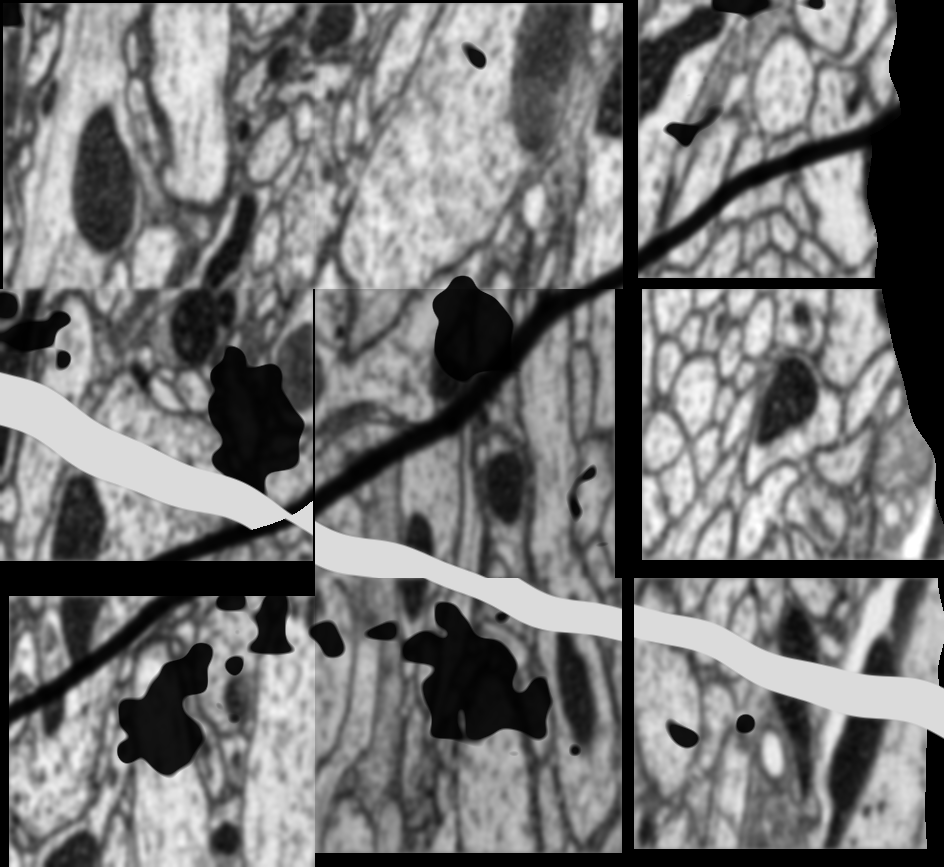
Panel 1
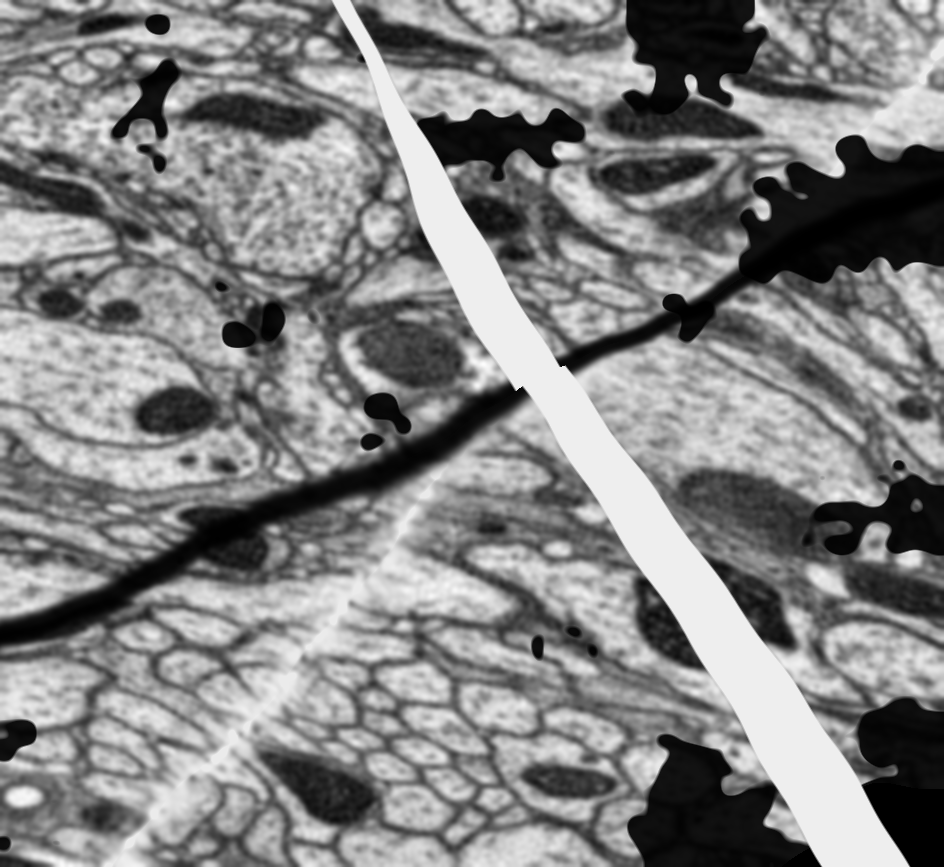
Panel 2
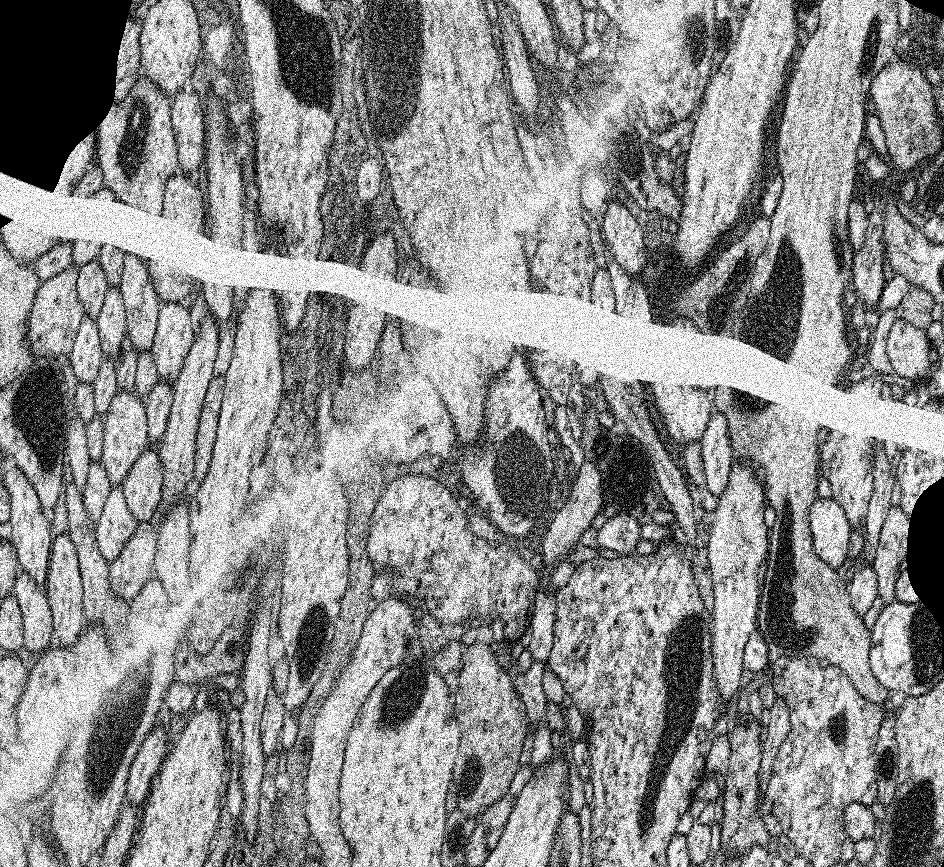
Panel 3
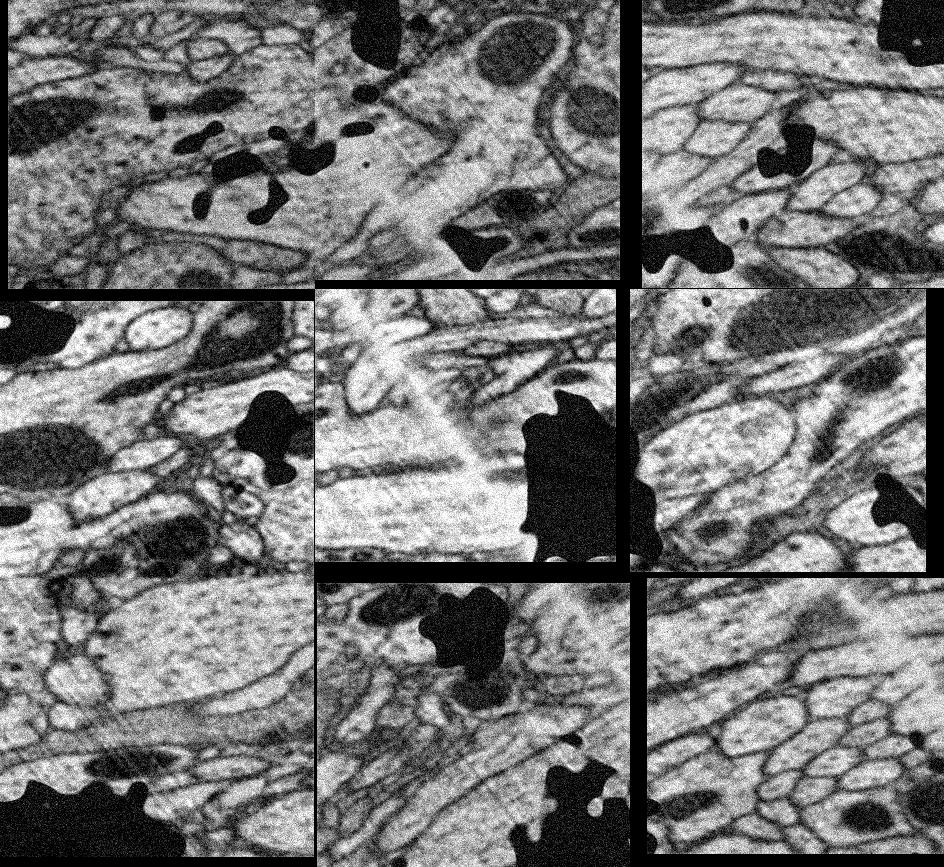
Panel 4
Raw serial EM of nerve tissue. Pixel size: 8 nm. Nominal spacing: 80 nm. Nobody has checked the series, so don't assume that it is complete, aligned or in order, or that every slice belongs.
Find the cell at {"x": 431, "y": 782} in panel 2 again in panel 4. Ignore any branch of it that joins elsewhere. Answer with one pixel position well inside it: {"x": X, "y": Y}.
{"x": 807, "y": 791}

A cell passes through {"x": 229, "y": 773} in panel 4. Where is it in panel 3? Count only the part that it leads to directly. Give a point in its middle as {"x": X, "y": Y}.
{"x": 274, "y": 711}

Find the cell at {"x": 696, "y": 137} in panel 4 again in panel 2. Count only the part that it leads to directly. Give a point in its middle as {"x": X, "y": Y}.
{"x": 225, "y": 693}

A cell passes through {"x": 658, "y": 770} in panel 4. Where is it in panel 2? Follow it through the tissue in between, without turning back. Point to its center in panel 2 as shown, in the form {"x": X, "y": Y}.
{"x": 600, "y": 734}

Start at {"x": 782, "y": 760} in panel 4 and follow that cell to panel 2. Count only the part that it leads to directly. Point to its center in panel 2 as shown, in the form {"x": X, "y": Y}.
{"x": 447, "y": 726}

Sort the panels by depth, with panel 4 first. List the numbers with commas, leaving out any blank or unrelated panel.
4, 1, 3, 2

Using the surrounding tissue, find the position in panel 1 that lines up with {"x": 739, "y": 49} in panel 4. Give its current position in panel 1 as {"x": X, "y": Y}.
{"x": 564, "y": 522}

